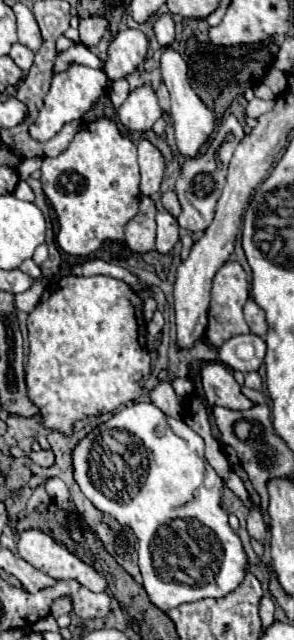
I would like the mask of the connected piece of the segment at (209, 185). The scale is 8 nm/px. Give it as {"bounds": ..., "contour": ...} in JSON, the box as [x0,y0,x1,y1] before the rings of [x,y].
{"bounds":[175,115,243,231],"contour":[[[229,115],[217,129],[217,135],[215,139],[209,143],[207,151],[201,155],[201,157],[195,157],[195,159],[185,159],[185,163],[181,165],[181,175],[177,179],[177,185],[175,185],[175,191],[179,195],[179,203],[181,203],[181,215],[177,217],[177,223],[179,227],[187,229],[187,231],[205,231],[209,227],[209,223],[213,221],[213,215],[215,215],[215,205],[217,205],[217,199],[221,195],[221,189],[223,189],[223,173],[221,173],[221,167],[217,165],[217,149],[219,145],[233,133],[233,137],[237,137],[241,133],[243,137],[243,125],[233,117]]]}

